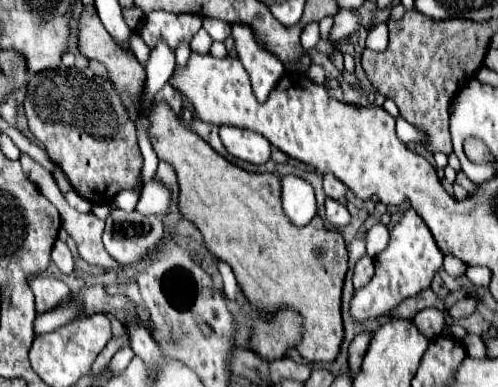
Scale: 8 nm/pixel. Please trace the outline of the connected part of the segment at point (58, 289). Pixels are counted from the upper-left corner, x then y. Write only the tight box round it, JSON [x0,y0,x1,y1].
[30,277,70,313]

